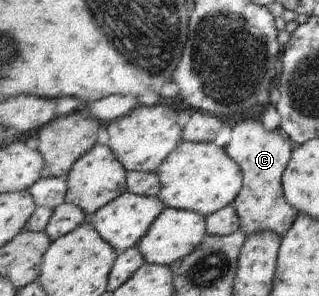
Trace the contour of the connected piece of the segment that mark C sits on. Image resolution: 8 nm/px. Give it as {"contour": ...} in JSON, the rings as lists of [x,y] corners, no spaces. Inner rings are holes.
{"contour":[[[252,119],[236,123],[231,129],[230,137],[225,148],[244,173],[243,187],[233,203],[241,219],[244,233],[249,236],[261,231],[273,231],[283,238],[300,214],[287,201],[282,185],[283,174],[289,167],[296,144],[289,141],[289,136],[284,137],[279,133],[279,129],[268,131],[261,121]]]}

